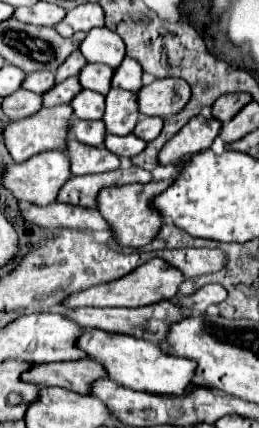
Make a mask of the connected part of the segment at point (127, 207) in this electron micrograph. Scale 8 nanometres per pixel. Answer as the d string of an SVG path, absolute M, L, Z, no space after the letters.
M161 180L161 182L147 182L147 184L127 184L127 186L111 186L99 192L99 212L103 214L103 218L113 226L115 234L117 234L117 242L123 246L133 246L133 248L141 248L151 244L161 226L163 226L163 218L159 212L155 212L151 200L155 200L155 196L159 196L159 192L167 190L171 180Z

